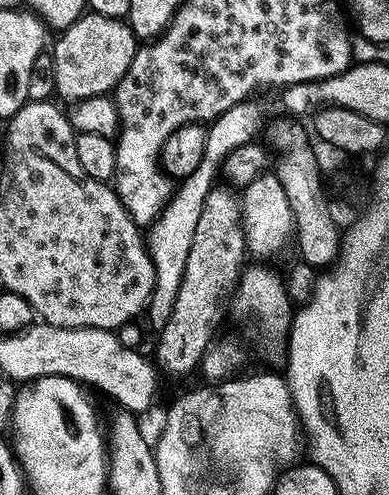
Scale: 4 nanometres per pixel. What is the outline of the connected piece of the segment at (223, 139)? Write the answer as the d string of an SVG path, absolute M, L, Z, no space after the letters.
M255 102L238 104L233 110L227 111L225 115L214 121L208 129L205 154L203 154L199 169L178 185L175 195L170 203L167 204L166 210L148 231L148 252L151 255L151 261L154 262L156 283L160 287L165 286L165 298L161 298L161 296L152 297L147 311L147 316L151 318L151 324L155 327L155 330L162 330L174 312L176 298L184 280L187 260L189 260L189 254L191 254L193 248L195 234L201 215L203 215L205 202L209 194L217 186L227 157L233 151L247 144L254 143L258 137L256 135L260 126L261 114Z

